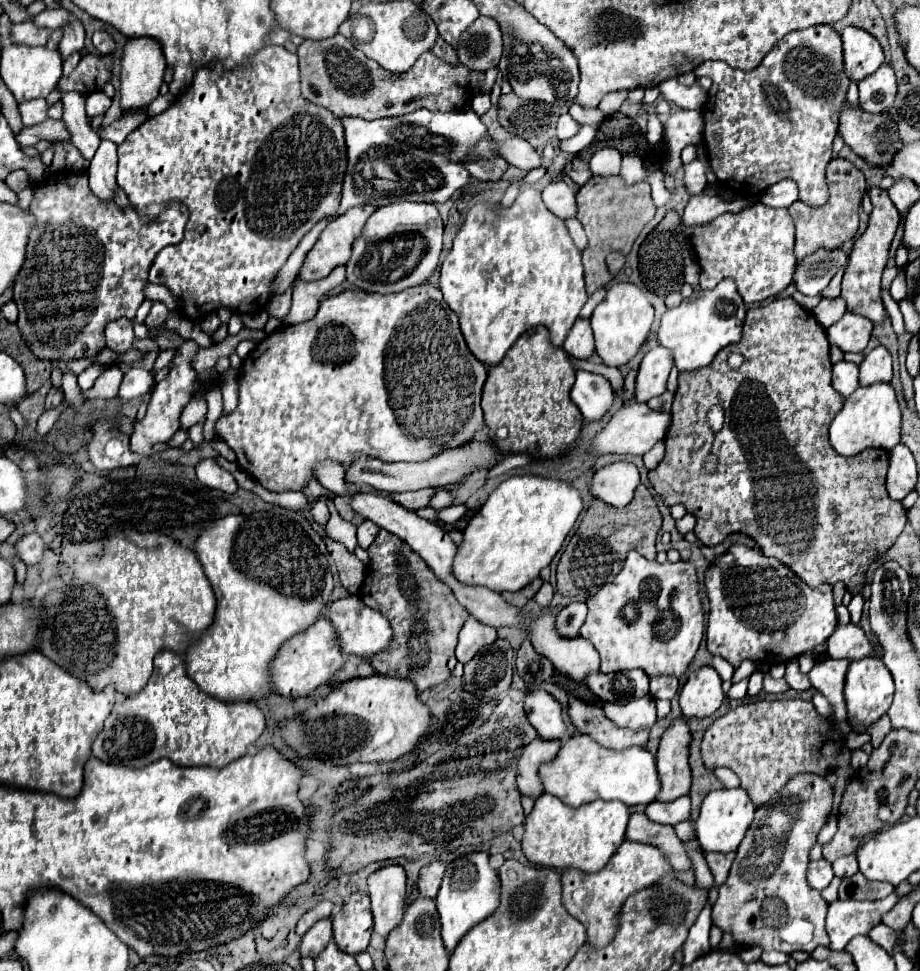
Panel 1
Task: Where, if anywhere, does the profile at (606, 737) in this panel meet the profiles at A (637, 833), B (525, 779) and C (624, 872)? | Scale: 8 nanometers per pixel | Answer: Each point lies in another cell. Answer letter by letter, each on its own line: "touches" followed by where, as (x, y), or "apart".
A: apart
B: apart
C: apart

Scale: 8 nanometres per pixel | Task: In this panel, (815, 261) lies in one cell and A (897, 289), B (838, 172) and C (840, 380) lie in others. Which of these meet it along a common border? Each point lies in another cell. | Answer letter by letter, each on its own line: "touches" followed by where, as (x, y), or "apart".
A: apart
B: touches (816, 251)
C: apart

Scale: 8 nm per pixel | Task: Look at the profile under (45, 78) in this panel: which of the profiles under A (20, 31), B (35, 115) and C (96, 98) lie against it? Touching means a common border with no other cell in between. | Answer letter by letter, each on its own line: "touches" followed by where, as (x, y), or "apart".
A: touches (24, 44)
B: touches (31, 99)
C: apart

